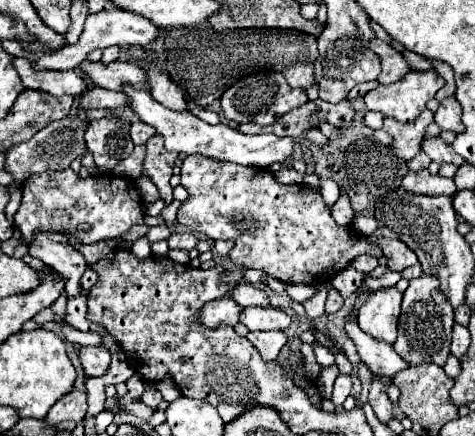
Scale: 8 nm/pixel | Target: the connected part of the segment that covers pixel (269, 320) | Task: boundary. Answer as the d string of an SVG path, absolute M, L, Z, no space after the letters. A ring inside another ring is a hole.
M249 306L241 314L241 322L249 330L287 330L291 324L291 316L287 316L279 308Z

